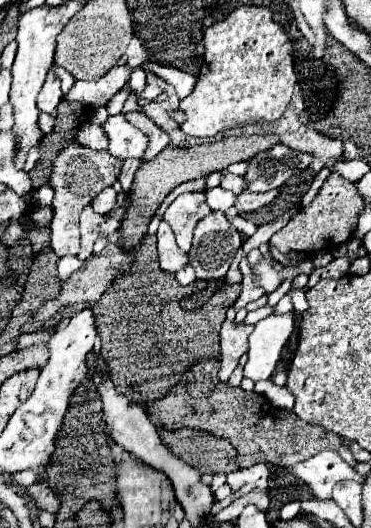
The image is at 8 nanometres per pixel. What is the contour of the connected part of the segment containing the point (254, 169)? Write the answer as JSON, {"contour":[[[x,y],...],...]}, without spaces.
{"contour":[[[276,144],[274,148],[260,152],[258,156],[248,160],[248,170],[244,174],[246,192],[268,192],[272,188],[282,186],[288,178],[296,174],[296,170],[308,168],[312,162],[310,154],[292,150],[284,144]]]}

